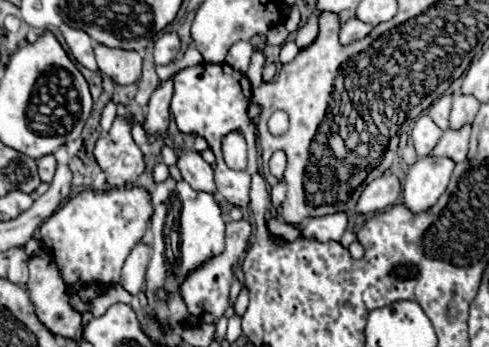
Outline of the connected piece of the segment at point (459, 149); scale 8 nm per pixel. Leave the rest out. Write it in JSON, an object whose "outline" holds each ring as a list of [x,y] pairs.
{"outline":[[[465,124],[459,130],[445,130],[439,144],[433,148],[433,156],[447,156],[453,162],[463,162],[467,158],[469,150],[469,134],[471,134],[471,124]]]}

